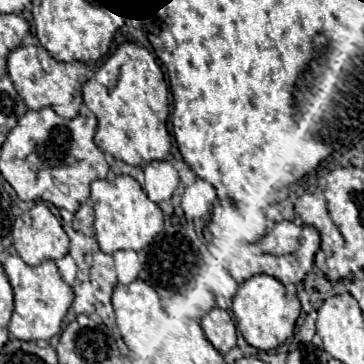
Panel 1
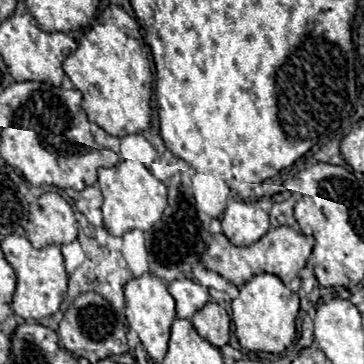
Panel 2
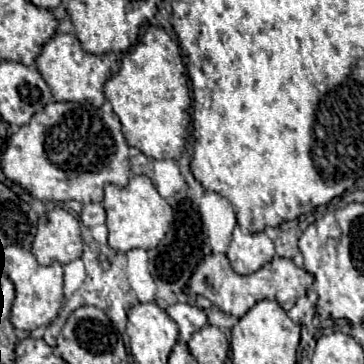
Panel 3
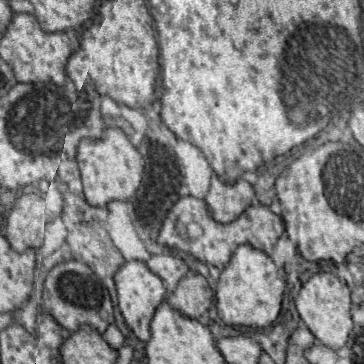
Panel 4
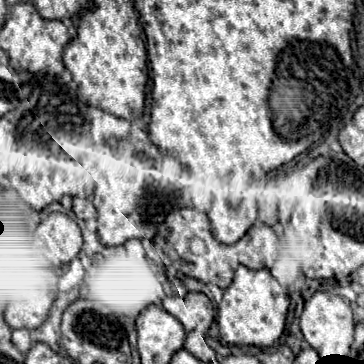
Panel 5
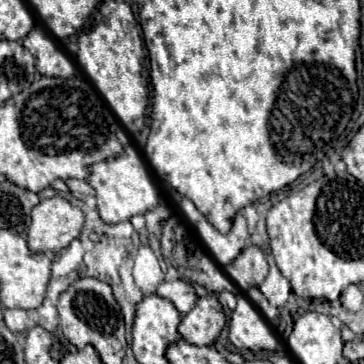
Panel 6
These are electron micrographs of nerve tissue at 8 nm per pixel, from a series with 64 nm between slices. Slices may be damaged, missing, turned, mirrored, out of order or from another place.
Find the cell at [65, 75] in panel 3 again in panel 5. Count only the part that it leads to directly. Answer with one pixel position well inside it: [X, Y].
[35, 45]

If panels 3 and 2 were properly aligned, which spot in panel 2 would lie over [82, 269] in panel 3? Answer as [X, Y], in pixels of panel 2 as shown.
[79, 255]

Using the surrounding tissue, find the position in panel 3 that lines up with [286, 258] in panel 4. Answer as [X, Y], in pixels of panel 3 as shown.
[304, 317]

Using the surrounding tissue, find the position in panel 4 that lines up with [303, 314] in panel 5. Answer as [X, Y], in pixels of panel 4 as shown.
[301, 297]

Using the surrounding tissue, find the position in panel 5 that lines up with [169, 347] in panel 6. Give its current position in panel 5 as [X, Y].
[176, 363]

